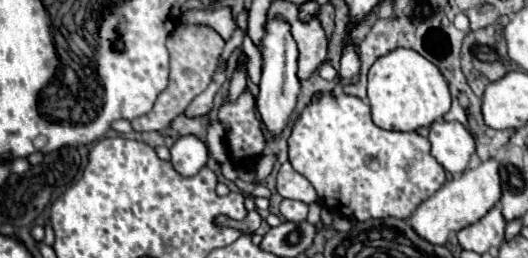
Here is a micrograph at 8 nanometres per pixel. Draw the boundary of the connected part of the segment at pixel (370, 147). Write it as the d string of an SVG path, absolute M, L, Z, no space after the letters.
M342 93L340 97L322 95L318 103L306 105L288 139L288 155L292 167L302 173L316 189L320 205L324 205L332 213L340 211L344 217L356 221L384 217L408 219L414 213L414 207L434 195L434 191L438 191L446 181L446 171L432 157L430 141L426 137L418 135L416 131L400 133L376 127L370 115L370 105L346 93Z

